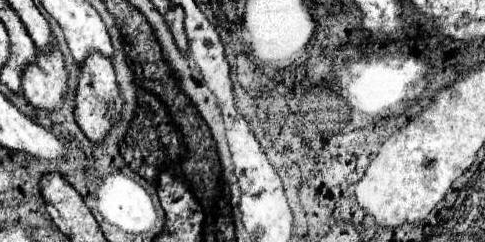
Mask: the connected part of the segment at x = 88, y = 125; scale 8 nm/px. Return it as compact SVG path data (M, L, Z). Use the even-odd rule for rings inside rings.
M94 51L90 53L84 63L80 65L80 75L78 75L78 87L76 87L76 107L74 107L74 117L76 123L80 125L80 129L86 133L88 139L92 141L102 141L110 127L114 125L114 121L118 119L118 107L122 105L120 93L118 93L118 83L116 83L116 75L112 69L112 61L108 57L104 57L102 53ZM108 101L116 103L116 113L108 113Z

